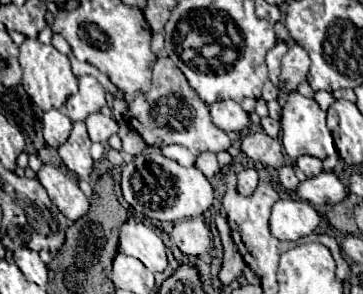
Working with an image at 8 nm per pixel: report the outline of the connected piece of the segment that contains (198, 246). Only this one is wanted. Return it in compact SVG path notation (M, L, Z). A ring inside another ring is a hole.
M186 218L174 224L172 240L186 256L200 256L208 252L212 244L210 228L200 218Z

